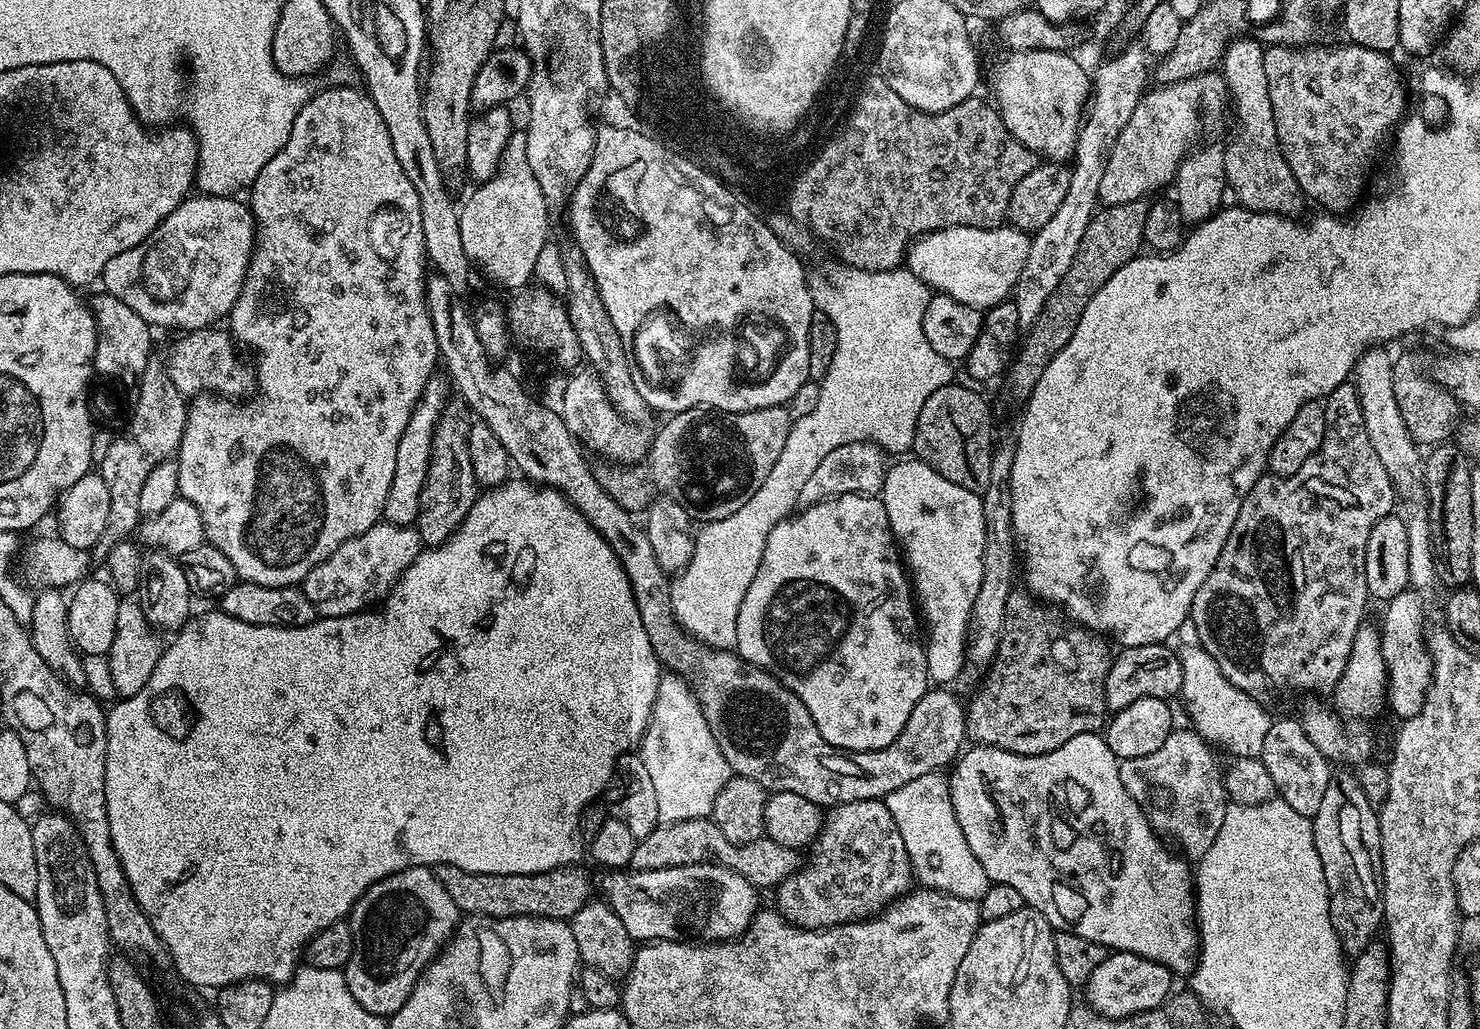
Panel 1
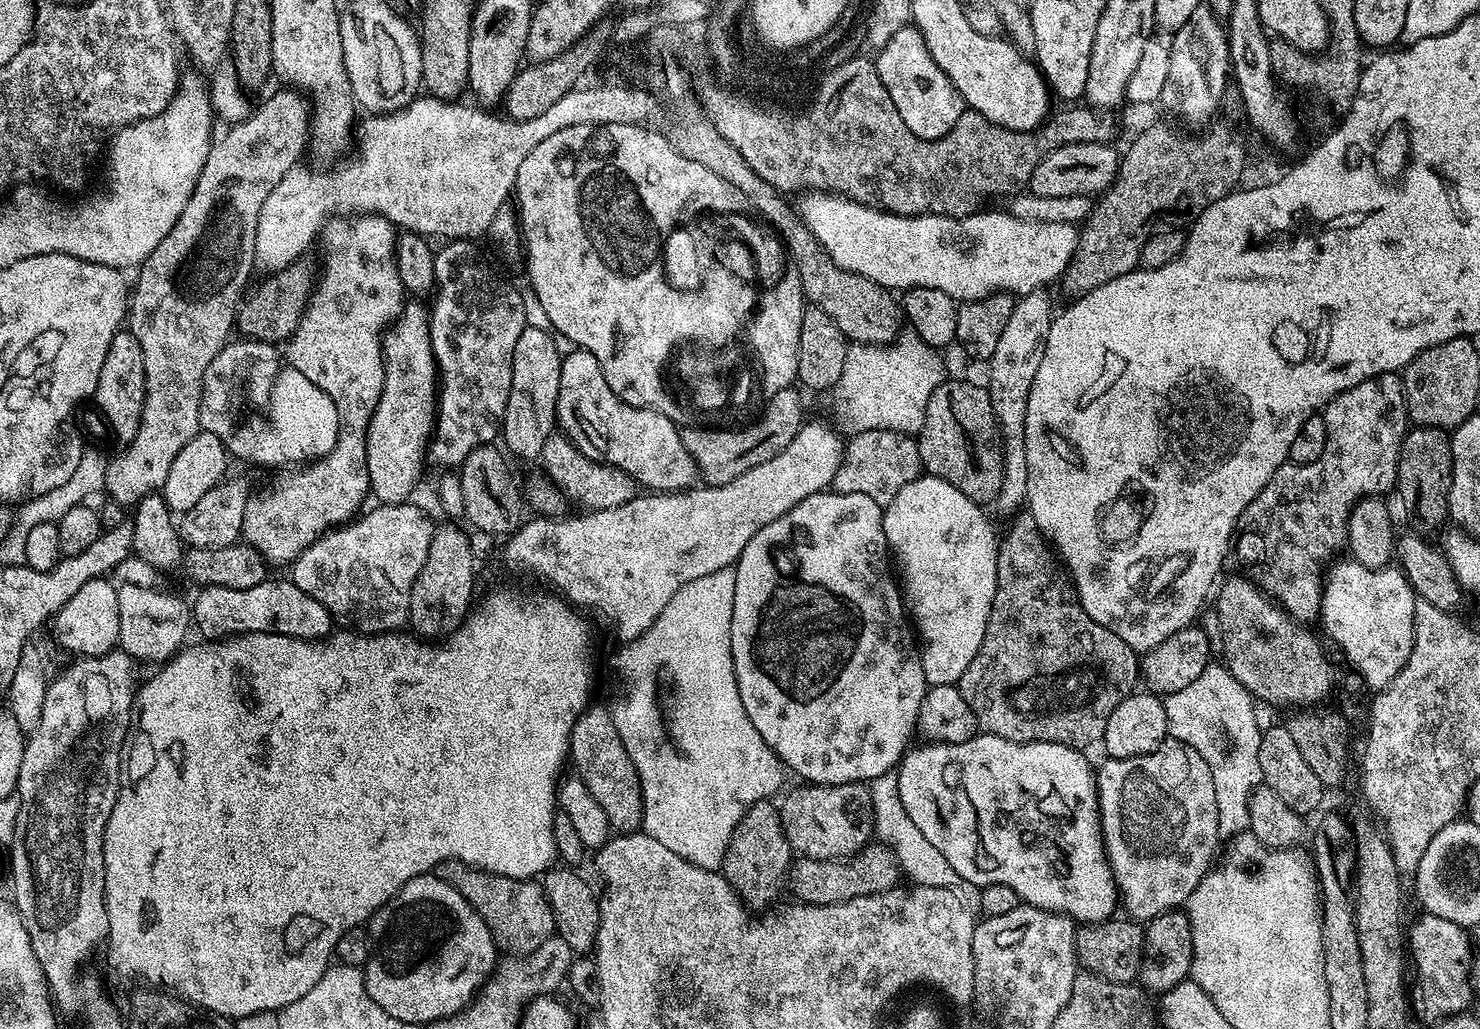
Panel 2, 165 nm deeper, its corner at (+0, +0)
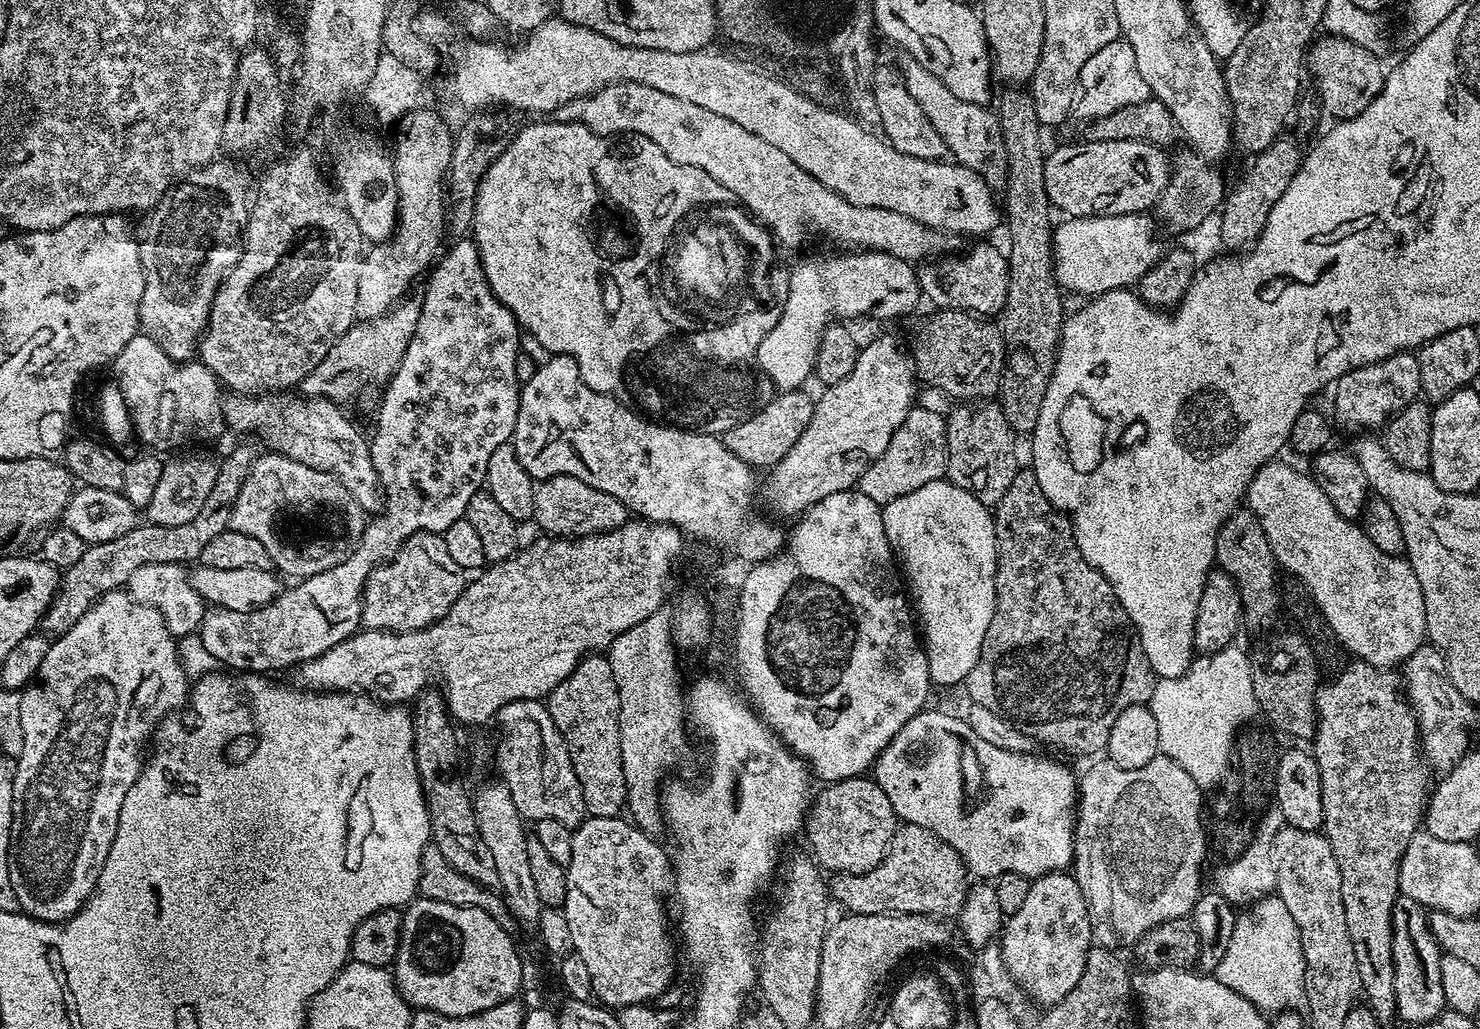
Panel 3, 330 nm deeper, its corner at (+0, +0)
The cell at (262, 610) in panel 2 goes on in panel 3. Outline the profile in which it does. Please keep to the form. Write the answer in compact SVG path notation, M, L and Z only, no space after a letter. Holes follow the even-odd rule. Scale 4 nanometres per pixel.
M471 238L460 240L448 253L446 252L435 261L434 267L427 273L426 281L428 280L428 285L425 286L424 296L422 295L420 300L420 313L418 314L416 329L414 334L408 339L406 354L402 358L400 365L397 366L396 373L393 374L391 380L387 381L385 388L388 389L385 390L384 397L380 400L380 413L376 416L376 433L371 433L370 436L374 470L380 479L382 511L379 514L373 515L365 523L364 533L360 535L360 541L354 545L351 554L346 559L338 562L338 566L330 566L330 570L322 570L322 574L305 576L299 582L293 583L296 584L293 588L285 587L280 595L274 598L274 602L249 612L209 607L205 611L204 621L198 629L198 637L200 636L201 646L220 663L217 665L223 666L228 670L235 670L237 673L276 674L272 672L278 671L279 668L295 669L297 666L305 664L308 660L313 660L322 654L326 654L326 650L330 650L330 646L338 646L338 642L353 636L361 627L360 602L364 598L364 587L368 581L369 574L379 564L384 563L386 560L391 560L392 555L414 534L419 532L443 534L454 522L465 519L470 506L470 498L474 498L474 494L485 487L487 462L490 460L490 456L494 453L494 450L497 450L498 446L511 441L514 422L518 416L518 402L520 401L520 389L522 387L521 382L516 379L516 360L522 355L520 348L522 329L517 324L512 311L490 290L488 279L482 266L482 258L476 249L475 240Z

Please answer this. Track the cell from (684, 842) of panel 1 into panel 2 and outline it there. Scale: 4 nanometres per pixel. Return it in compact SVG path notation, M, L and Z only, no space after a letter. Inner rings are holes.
M869 843L868 847L856 854L854 862L838 860L809 860L800 858L788 869L787 887L801 904L830 906L838 902L853 900L859 896L869 896L879 892L888 892L901 883L902 873L892 849L879 843Z

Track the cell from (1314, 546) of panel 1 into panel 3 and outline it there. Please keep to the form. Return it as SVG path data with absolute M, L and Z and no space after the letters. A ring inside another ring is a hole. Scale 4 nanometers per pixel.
M1415 351L1395 352L1385 360L1352 368L1334 381L1336 393L1332 404L1336 407L1335 423L1344 428L1383 429L1391 416L1403 410L1421 395L1420 357Z

